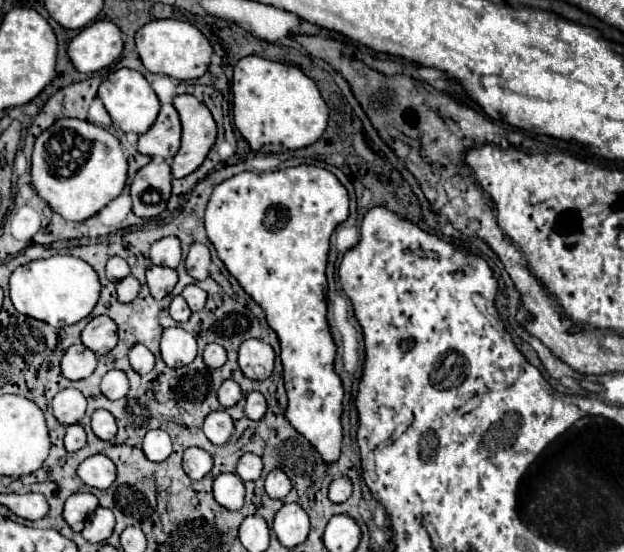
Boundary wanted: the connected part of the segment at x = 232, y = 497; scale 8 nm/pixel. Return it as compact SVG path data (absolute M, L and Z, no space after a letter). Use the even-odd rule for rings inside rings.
M220 474L214 478L214 500L226 510L244 506L244 484L236 474Z

